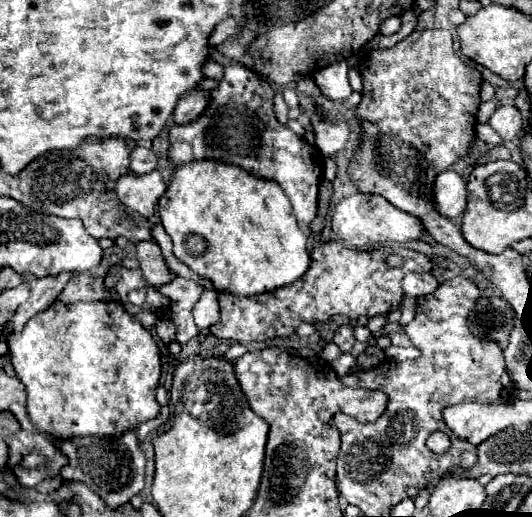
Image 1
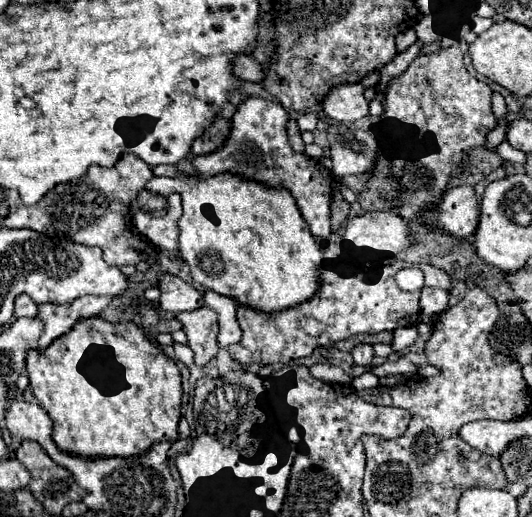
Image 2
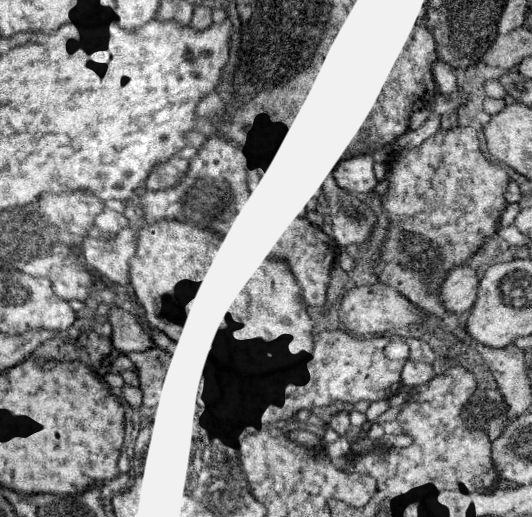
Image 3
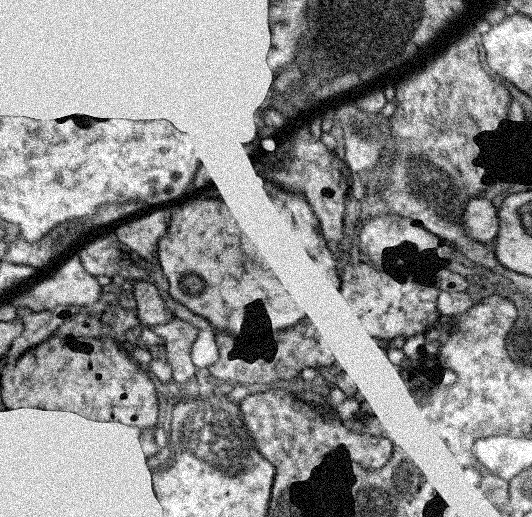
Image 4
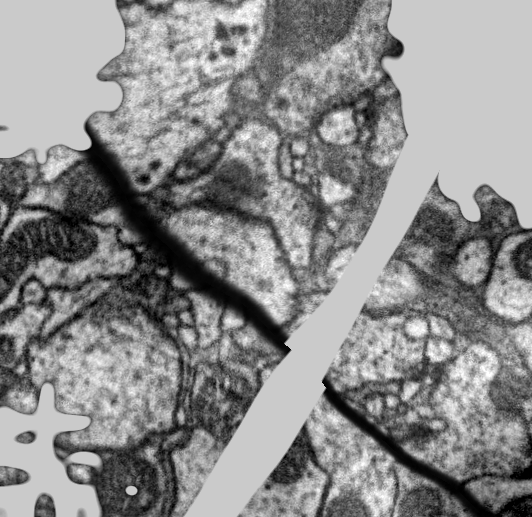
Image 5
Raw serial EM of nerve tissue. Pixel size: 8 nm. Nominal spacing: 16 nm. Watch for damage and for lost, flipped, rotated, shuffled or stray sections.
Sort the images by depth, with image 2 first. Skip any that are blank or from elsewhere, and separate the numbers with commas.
2, 5, 3, 4, 1

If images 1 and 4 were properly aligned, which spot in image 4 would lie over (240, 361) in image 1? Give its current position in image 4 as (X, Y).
(243, 403)

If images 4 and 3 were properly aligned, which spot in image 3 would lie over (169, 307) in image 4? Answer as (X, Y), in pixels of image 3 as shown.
(147, 334)

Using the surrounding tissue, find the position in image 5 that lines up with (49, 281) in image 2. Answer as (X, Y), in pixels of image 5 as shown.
(60, 264)

